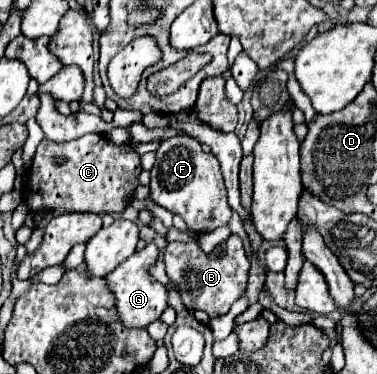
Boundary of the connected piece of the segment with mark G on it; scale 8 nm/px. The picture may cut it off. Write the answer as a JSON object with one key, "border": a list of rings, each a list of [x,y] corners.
{"border":[[[147,244],[141,252],[137,250],[129,260],[121,262],[113,272],[107,276],[109,290],[115,294],[115,306],[121,316],[121,322],[129,328],[141,328],[149,326],[153,320],[157,320],[163,310],[167,308],[167,288],[151,278],[149,268],[159,260],[159,248],[155,244]]]}

